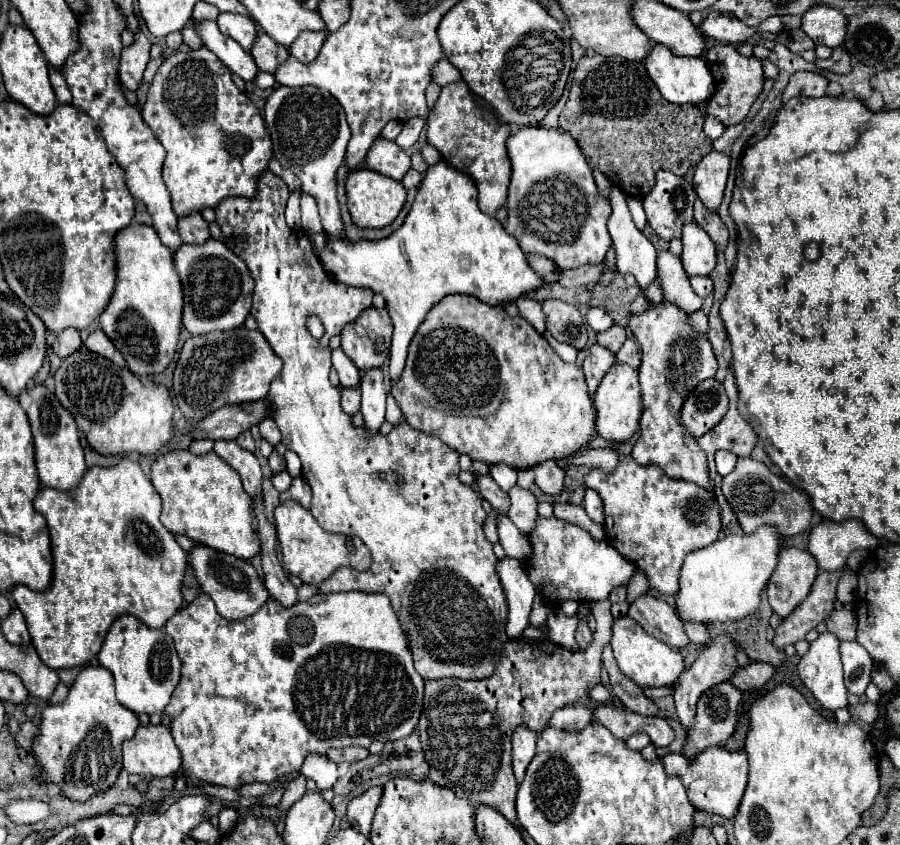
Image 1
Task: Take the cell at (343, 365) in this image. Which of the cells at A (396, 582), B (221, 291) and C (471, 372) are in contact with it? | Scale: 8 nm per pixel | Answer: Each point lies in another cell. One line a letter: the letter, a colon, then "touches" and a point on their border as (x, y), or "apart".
A: touches (331, 359)
B: apart
C: apart

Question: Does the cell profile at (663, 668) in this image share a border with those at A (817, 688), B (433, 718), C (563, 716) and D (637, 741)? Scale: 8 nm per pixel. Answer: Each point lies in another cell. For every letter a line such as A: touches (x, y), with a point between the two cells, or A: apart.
A: apart
B: touches (611, 631)
C: apart
D: apart

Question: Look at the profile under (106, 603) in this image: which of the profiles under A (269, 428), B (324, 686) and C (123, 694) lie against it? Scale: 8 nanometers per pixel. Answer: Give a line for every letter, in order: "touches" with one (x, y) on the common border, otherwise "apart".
A: apart
B: touches (170, 617)
C: touches (117, 619)

